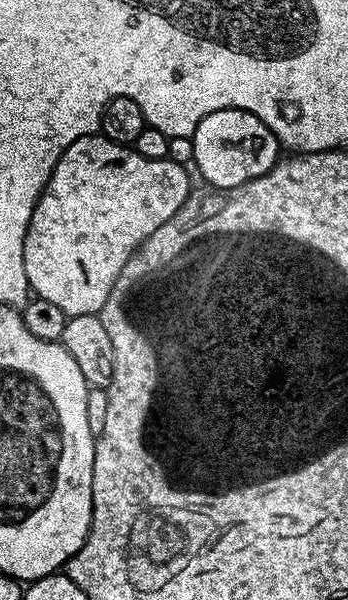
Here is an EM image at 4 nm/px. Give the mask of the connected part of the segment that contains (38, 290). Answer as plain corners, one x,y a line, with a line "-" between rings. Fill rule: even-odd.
99,132
74,140
74,144
70,144
70,148
66,148
66,152
62,152
62,156
58,160
46,188
41,192
40,198
36,202
34,212
30,216
30,224
24,241
24,267
26,268
31,293
37,298
50,301
67,316
99,314
101,308
106,304
106,296
112,291
114,280
118,280
126,260
130,260
133,252
139,250
140,245
154,232
158,232
158,228
162,228
162,224
166,224
166,220
170,220
174,216
174,212
178,212
178,208
182,208
182,204
190,193
186,171
188,170
183,165
172,162
169,157
162,160
146,160
146,156
139,154
132,146
118,144
114,140
105,138

